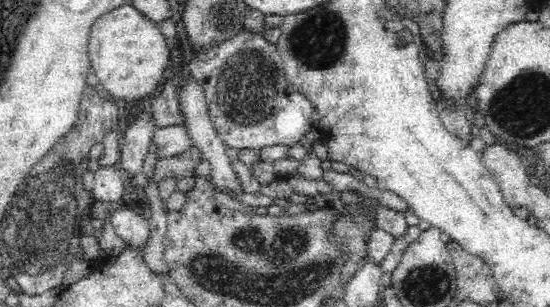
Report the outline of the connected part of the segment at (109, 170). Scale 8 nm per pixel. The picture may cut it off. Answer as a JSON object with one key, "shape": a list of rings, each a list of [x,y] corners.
{"shape":[[[119,166],[100,167],[94,173],[91,194],[94,202],[108,204],[120,200],[124,196],[127,186],[127,179]]]}

